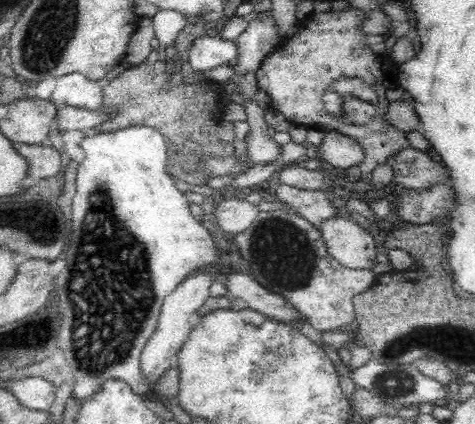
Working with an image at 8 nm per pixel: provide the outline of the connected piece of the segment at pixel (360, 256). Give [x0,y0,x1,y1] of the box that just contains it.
[321,216,376,269]

